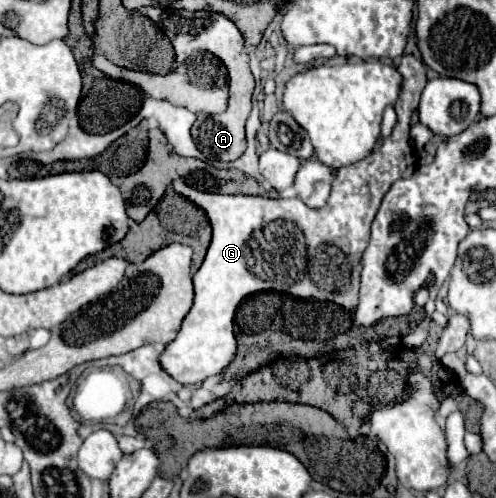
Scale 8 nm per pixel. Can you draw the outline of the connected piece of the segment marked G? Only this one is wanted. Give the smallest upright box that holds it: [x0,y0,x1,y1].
[159,55,427,385]

